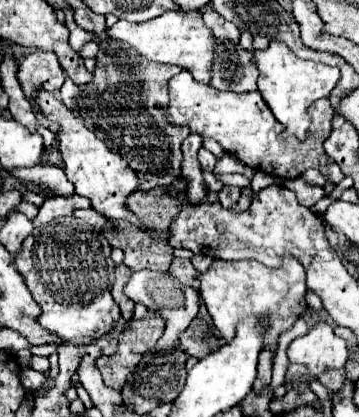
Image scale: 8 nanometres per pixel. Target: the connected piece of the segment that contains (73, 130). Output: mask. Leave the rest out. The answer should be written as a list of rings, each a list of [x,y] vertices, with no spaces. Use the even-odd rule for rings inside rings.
[[[36,89],[34,91],[34,101],[40,107],[40,113],[52,121],[60,125],[58,131],[58,149],[62,153],[64,159],[64,173],[68,177],[68,181],[74,183],[76,193],[82,197],[88,197],[92,201],[92,209],[96,209],[98,213],[102,213],[108,219],[124,219],[130,221],[134,225],[138,225],[140,229],[146,229],[136,215],[132,215],[124,201],[126,197],[138,189],[140,179],[136,177],[136,173],[128,167],[128,163],[124,163],[124,159],[120,155],[116,155],[114,151],[108,149],[108,145],[98,139],[92,131],[88,131],[84,127],[84,123],[80,123],[80,119],[76,119],[76,115],[72,115],[72,111],[50,91],[44,89]]]

